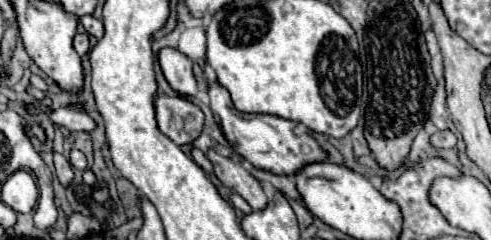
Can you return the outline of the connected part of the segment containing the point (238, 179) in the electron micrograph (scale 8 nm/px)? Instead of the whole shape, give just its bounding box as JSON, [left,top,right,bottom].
[206,150,268,210]

